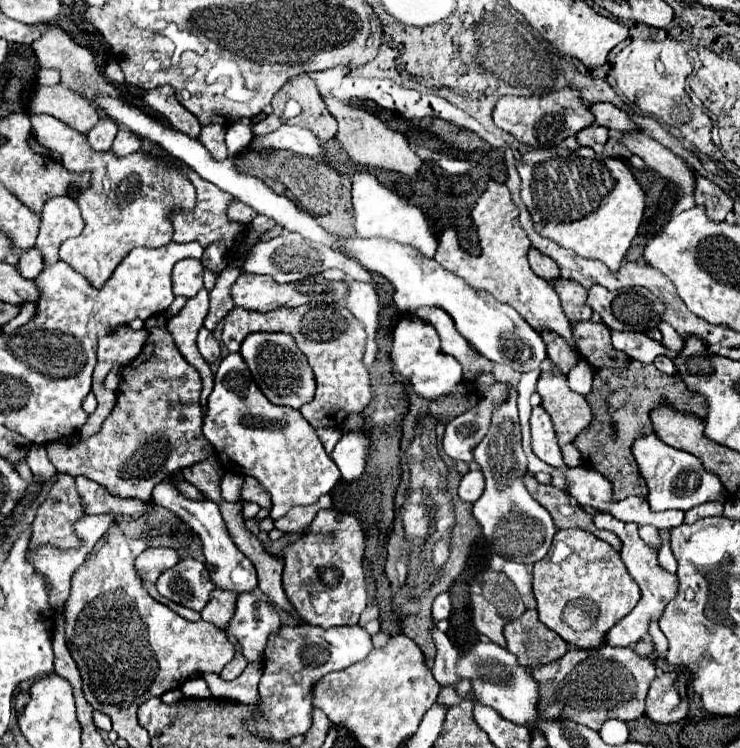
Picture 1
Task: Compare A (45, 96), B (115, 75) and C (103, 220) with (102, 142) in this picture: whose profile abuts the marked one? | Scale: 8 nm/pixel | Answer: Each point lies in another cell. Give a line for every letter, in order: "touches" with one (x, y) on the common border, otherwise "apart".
A: touches (93, 125)
B: apart
C: touches (93, 149)

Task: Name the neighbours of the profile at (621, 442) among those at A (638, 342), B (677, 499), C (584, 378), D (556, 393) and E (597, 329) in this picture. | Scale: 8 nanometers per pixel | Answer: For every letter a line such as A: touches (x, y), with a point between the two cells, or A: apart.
A: touches (641, 361)
B: touches (637, 463)
C: touches (592, 384)
D: touches (591, 421)
E: touches (614, 368)

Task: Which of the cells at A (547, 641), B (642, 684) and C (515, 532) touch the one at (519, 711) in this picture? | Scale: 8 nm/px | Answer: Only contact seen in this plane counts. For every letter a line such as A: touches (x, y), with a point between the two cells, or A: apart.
A: touches (516, 659)
B: touches (537, 693)
C: apart

